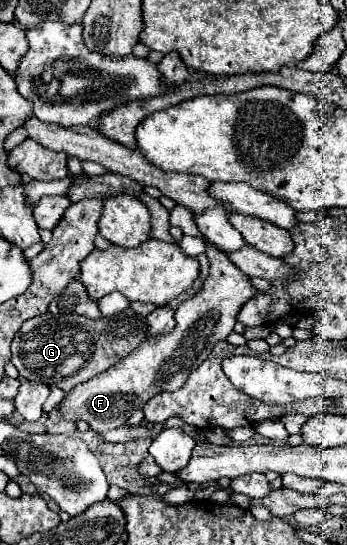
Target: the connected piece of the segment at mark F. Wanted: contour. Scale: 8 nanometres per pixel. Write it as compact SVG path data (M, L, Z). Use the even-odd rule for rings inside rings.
M208 243L206 255L210 259L210 275L202 285L202 291L180 303L176 309L176 327L162 337L144 341L132 353L128 353L116 367L92 377L86 383L76 385L58 405L58 417L64 421L86 421L96 433L104 433L124 425L130 411L142 409L142 403L160 391L174 391L184 385L184 379L194 371L212 351L218 341L224 341L236 323L240 307L256 297L258 289L250 277L238 271L238 267Z

